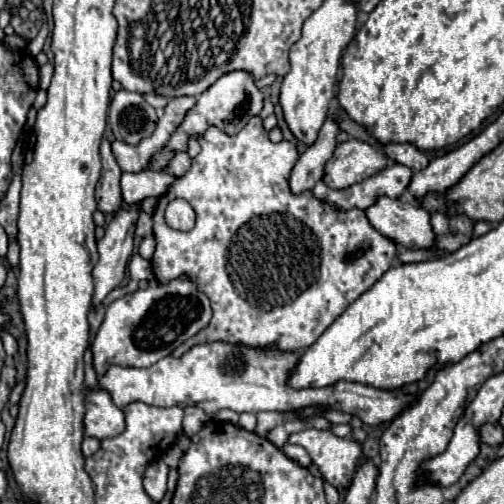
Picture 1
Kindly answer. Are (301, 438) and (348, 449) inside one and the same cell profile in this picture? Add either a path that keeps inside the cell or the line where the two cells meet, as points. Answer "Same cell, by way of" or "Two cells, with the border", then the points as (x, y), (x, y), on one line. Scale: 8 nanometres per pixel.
Same cell, by way of (315, 446), (327, 439)

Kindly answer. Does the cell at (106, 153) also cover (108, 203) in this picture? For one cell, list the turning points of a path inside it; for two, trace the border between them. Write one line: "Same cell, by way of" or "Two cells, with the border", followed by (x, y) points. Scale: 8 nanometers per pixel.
Same cell, by way of (116, 175), (110, 196)

